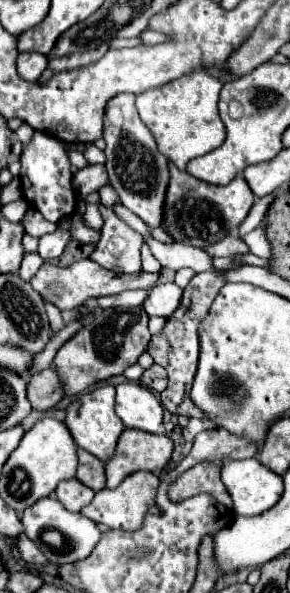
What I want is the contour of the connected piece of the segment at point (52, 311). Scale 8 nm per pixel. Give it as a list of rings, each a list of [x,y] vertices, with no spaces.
[[[46,302],[46,312],[48,312],[48,318],[50,318],[50,324],[52,324],[52,334],[58,334],[58,332],[62,330],[62,326],[64,326],[60,310],[58,310],[58,308],[54,306],[54,304],[48,304],[48,302]]]

